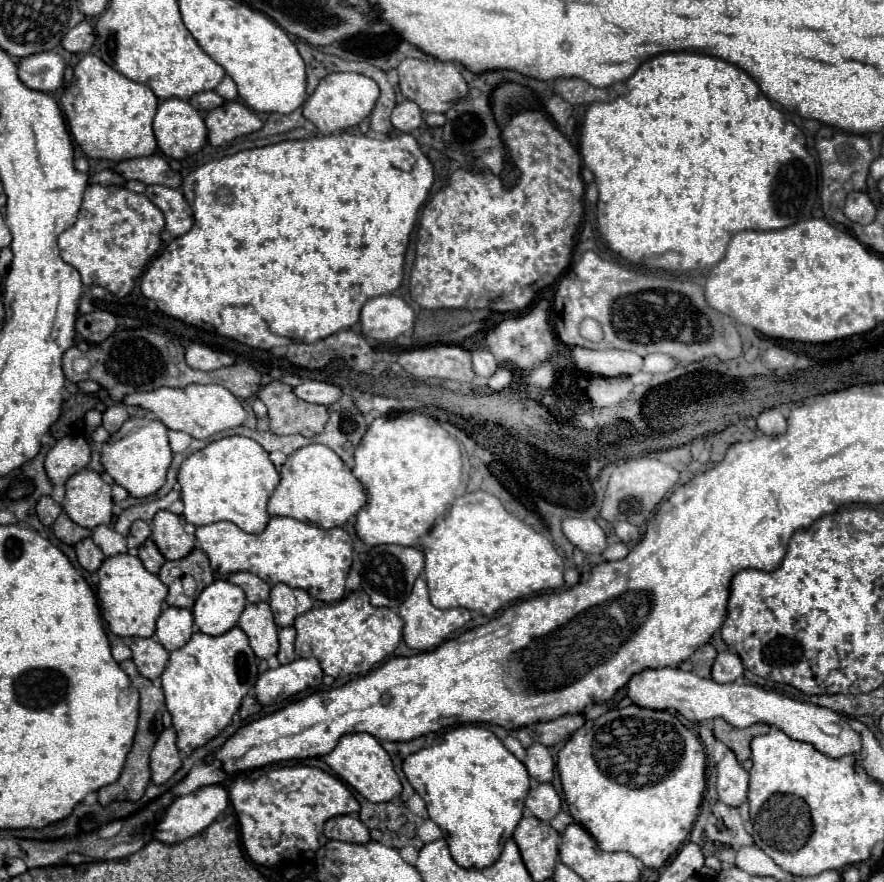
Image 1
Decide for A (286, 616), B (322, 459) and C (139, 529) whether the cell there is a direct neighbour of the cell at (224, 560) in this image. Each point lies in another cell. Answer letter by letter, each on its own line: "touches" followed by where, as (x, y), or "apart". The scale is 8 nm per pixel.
A: touches (294, 587)
B: touches (306, 522)
C: apart

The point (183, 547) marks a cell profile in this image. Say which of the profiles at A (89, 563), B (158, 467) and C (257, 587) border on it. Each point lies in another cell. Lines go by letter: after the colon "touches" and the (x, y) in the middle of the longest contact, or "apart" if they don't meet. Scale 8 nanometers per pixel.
A: apart
B: apart
C: apart

